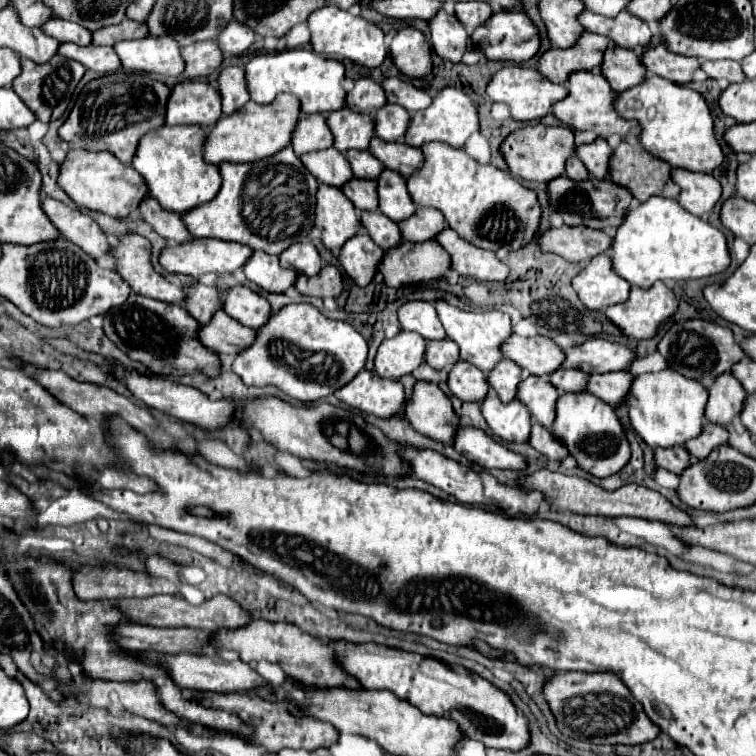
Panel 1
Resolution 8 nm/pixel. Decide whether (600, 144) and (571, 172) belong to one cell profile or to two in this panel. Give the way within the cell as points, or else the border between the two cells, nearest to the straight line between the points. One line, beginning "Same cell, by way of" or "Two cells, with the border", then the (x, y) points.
Two cells, with the border (573, 155), (576, 155), (584, 163), (584, 166), (586, 166), (588, 172), (590, 172), (591, 177)

